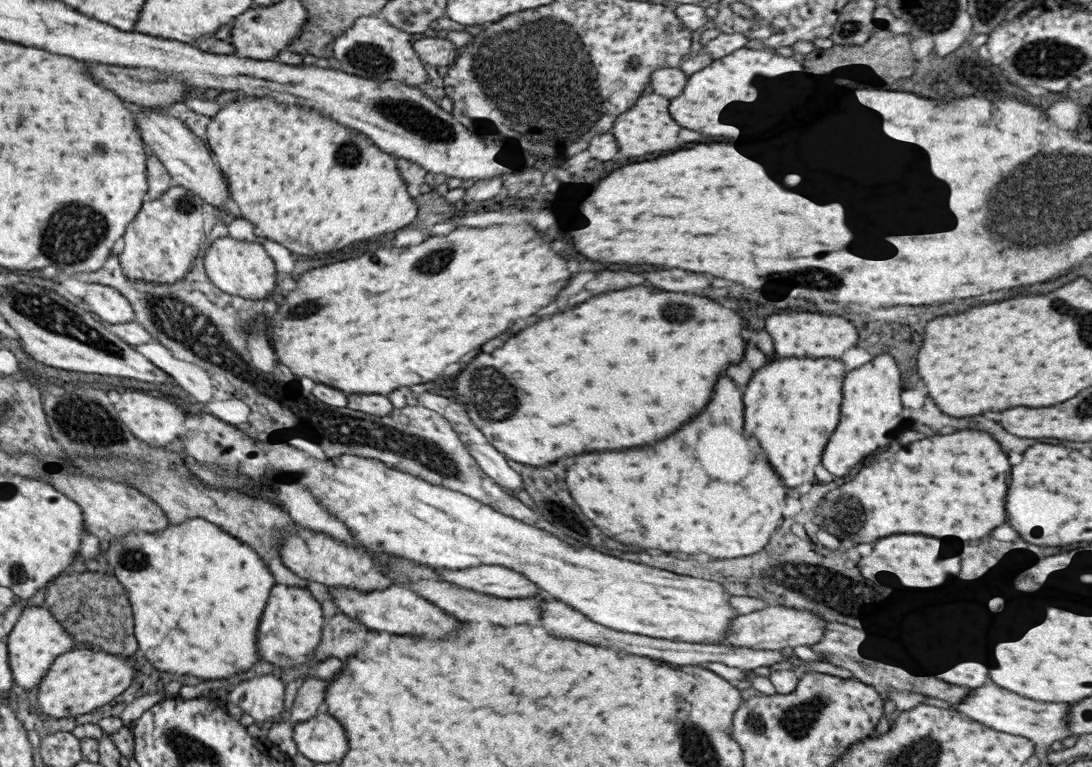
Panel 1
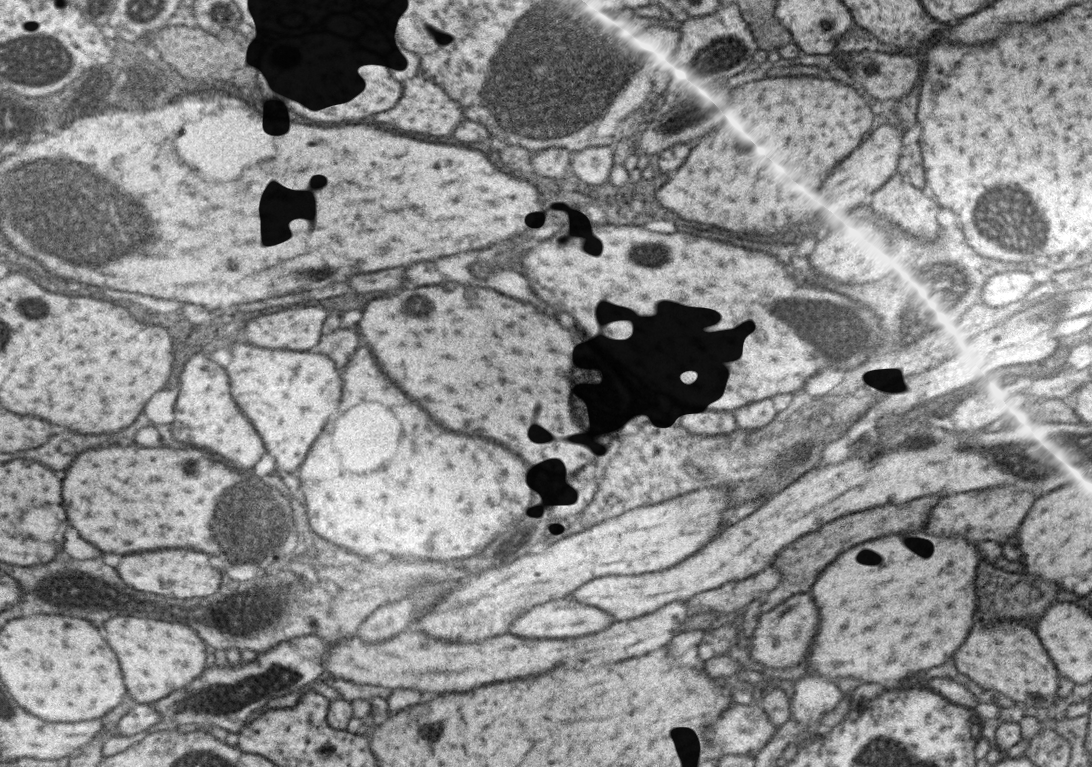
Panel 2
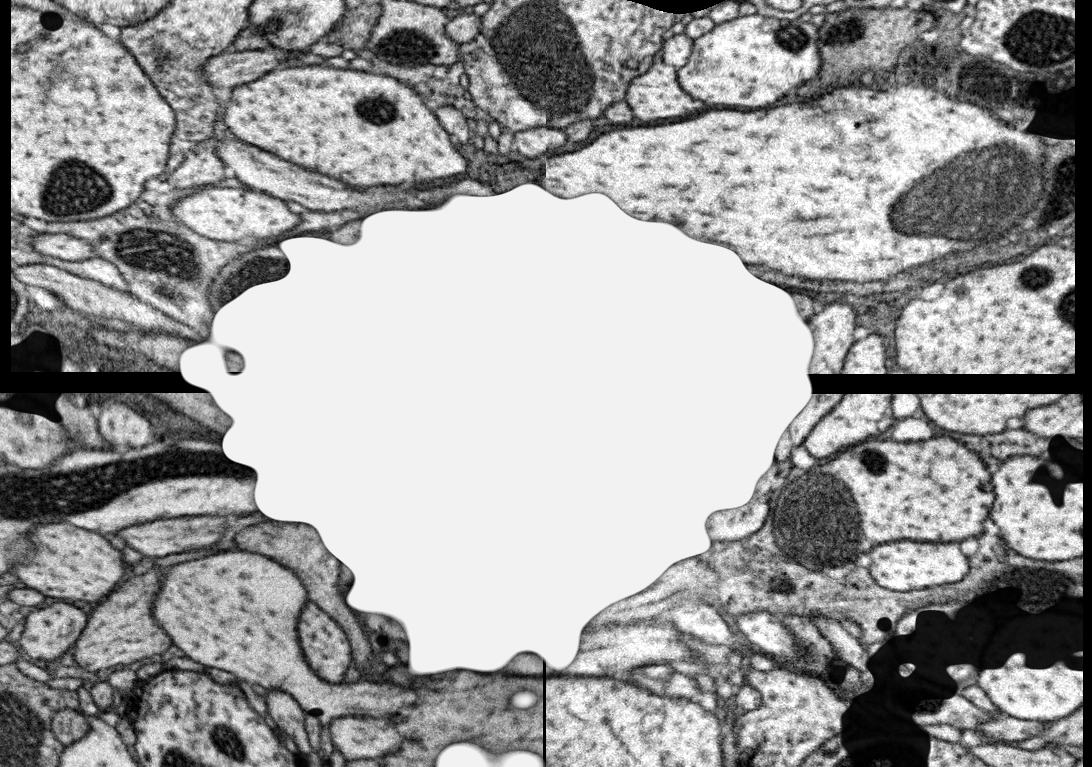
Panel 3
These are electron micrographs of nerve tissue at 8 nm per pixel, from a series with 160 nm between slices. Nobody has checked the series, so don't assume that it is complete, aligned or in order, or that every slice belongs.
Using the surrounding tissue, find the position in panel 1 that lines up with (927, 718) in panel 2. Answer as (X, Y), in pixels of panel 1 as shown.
(182, 723)

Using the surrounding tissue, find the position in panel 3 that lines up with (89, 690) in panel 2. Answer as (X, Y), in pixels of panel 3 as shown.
(1010, 688)

